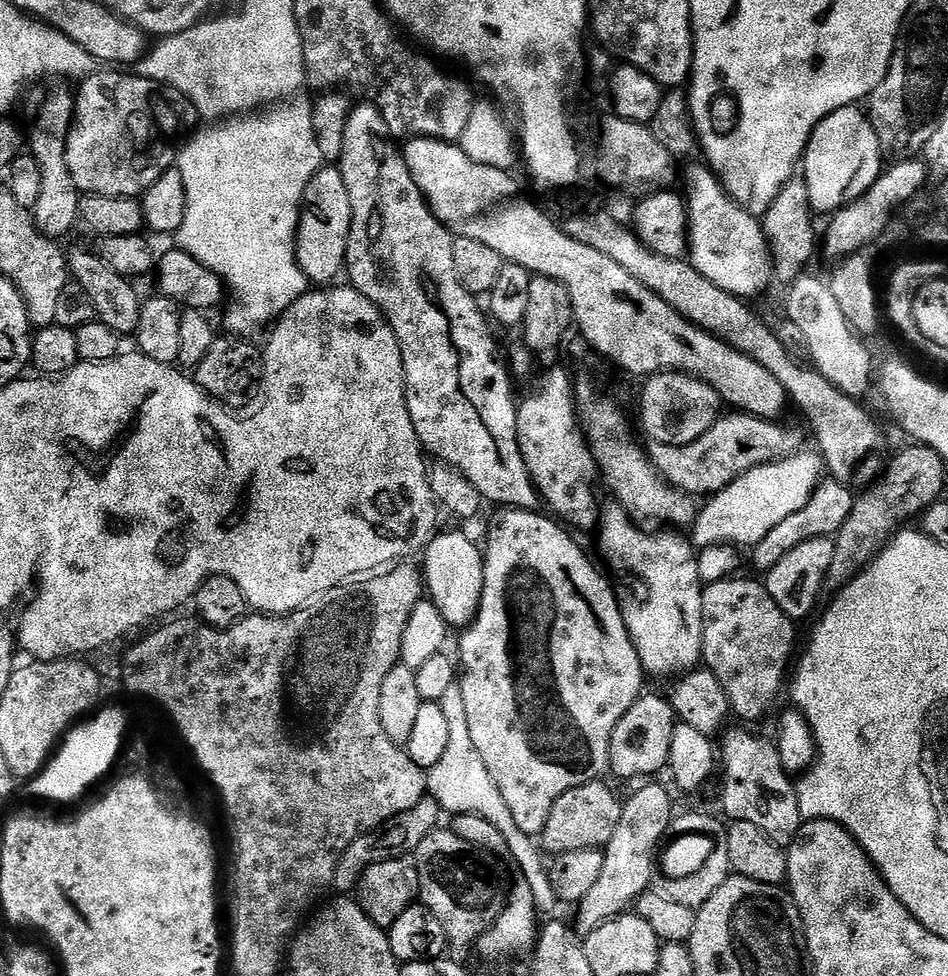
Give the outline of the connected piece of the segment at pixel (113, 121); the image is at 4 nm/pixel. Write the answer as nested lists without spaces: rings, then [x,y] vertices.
[[[124,70],[104,71],[108,72],[93,71],[85,75],[84,85],[75,93],[76,114],[72,118],[72,129],[68,131],[66,166],[81,194],[140,198],[162,178],[164,171],[177,163],[182,145],[197,127],[198,113],[194,105],[169,84],[159,84],[135,74],[127,76]]]

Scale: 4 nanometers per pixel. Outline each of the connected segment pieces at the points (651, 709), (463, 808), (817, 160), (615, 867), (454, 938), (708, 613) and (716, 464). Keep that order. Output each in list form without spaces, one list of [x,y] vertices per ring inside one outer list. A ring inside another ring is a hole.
[[[641,694],[622,714],[618,726],[614,726],[614,734],[610,738],[610,754],[608,767],[611,775],[616,775],[620,780],[636,780],[652,778],[655,772],[665,771],[670,758],[670,742],[674,738],[674,730],[678,717],[671,703],[660,696]],[[639,776],[644,776],[640,777]]]
[[[459,683],[450,686],[450,690],[442,694],[439,704],[442,706],[442,711],[446,713],[450,739],[446,745],[446,751],[442,753],[442,758],[438,761],[438,766],[427,769],[427,795],[435,800],[441,813],[452,816],[477,815],[478,818],[486,818],[486,822],[491,822],[502,834],[502,838],[506,838],[507,855],[513,856],[520,863],[519,875],[522,879],[531,888],[550,889],[550,874],[548,873],[550,864],[545,853],[541,851],[533,837],[522,834],[522,830],[518,830],[498,786],[494,786],[494,778],[490,778],[485,764],[482,763],[482,757],[479,756],[474,742],[470,739],[470,726],[466,723],[466,705],[462,703],[462,690]]]
[[[859,107],[843,108],[827,116],[813,130],[802,161],[802,178],[810,190],[813,213],[835,214],[866,194],[866,190],[874,186],[881,174],[880,160],[882,161],[882,153],[878,134],[872,121]]]
[[[656,782],[641,783],[639,785],[641,788],[632,797],[624,800],[618,830],[614,830],[614,838],[610,838],[610,842],[602,849],[604,861],[598,883],[590,889],[590,894],[586,894],[586,898],[580,900],[575,909],[577,912],[574,928],[577,933],[590,933],[607,920],[625,915],[635,905],[638,897],[649,891],[660,841],[663,840],[674,819],[671,794],[662,785],[652,783]]]
[[[451,830],[426,834],[414,853],[418,870],[419,903],[425,904],[438,918],[446,938],[454,949],[475,945],[482,933],[502,914],[506,903],[506,880],[501,857],[483,848],[462,842]]]
[[[740,579],[719,580],[704,588],[702,660],[707,671],[722,682],[731,715],[740,720],[760,720],[775,702],[780,687],[783,684],[785,687],[793,663],[792,647],[796,644],[797,625],[784,613],[782,606],[770,598],[761,581],[759,584],[756,580]]]
[[[721,415],[705,436],[680,448],[673,444],[649,443],[646,448],[648,459],[666,482],[687,496],[711,498],[726,490],[726,486],[733,484],[742,474],[801,451],[800,432],[796,428],[783,428],[780,422],[764,420],[761,416],[728,415],[732,416]]]

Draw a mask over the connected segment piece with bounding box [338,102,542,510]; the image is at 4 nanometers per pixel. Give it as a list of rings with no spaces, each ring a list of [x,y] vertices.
[[[360,102],[360,105],[357,108],[353,107],[349,111],[346,119],[343,121],[342,127],[344,133],[342,134],[342,150],[340,151],[340,158],[338,161],[338,167],[340,173],[342,174],[342,182],[346,182],[346,191],[350,194],[350,202],[352,203],[352,225],[350,226],[350,238],[348,239],[348,258],[346,261],[346,276],[349,276],[351,287],[356,288],[361,292],[366,298],[370,298],[370,302],[374,302],[374,306],[378,311],[384,315],[384,319],[387,320],[388,324],[394,330],[394,334],[398,338],[398,346],[402,350],[402,362],[404,363],[404,393],[406,394],[406,402],[408,403],[408,409],[410,410],[410,422],[414,422],[414,430],[418,434],[420,439],[420,446],[424,449],[425,453],[429,457],[435,458],[439,463],[448,464],[452,468],[457,468],[459,472],[462,473],[466,478],[470,478],[470,482],[474,482],[474,486],[478,489],[478,494],[482,494],[485,498],[485,501],[489,505],[500,504],[496,506],[503,506],[504,508],[523,508],[525,510],[536,510],[541,507],[542,501],[540,498],[539,492],[536,491],[534,485],[532,485],[532,479],[530,474],[526,470],[526,464],[522,462],[522,450],[518,446],[518,434],[516,433],[516,409],[518,407],[518,396],[515,396],[512,393],[512,380],[513,377],[510,375],[510,368],[507,363],[504,364],[500,361],[500,352],[496,349],[496,340],[492,337],[492,332],[488,329],[488,324],[490,325],[489,317],[486,315],[485,309],[482,307],[481,301],[477,297],[473,296],[471,292],[467,292],[466,289],[462,286],[462,282],[458,282],[458,274],[454,274],[454,237],[451,232],[448,231],[448,228],[442,222],[438,222],[438,218],[430,210],[428,201],[424,199],[422,190],[418,190],[418,186],[414,182],[414,178],[410,174],[410,170],[406,166],[404,161],[404,153],[399,147],[395,148],[393,141],[389,139],[385,133],[387,133],[388,127],[386,122],[382,118],[382,114],[377,110],[376,105],[371,102]]]

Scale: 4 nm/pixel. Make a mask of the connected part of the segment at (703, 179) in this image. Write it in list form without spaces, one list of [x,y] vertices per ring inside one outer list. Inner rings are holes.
[[[707,163],[692,164],[683,169],[682,184],[688,187],[686,203],[688,206],[688,256],[690,263],[696,267],[702,278],[710,278],[714,286],[726,290],[741,298],[760,296],[768,288],[768,282],[774,278],[772,253],[768,250],[768,239],[764,237],[764,225],[757,217],[743,208],[738,201],[732,199],[726,189],[720,184],[715,172]]]

